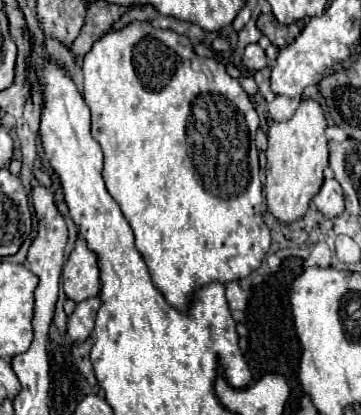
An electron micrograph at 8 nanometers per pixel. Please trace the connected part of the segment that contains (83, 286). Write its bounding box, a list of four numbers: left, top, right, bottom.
[62,237,100,303]

